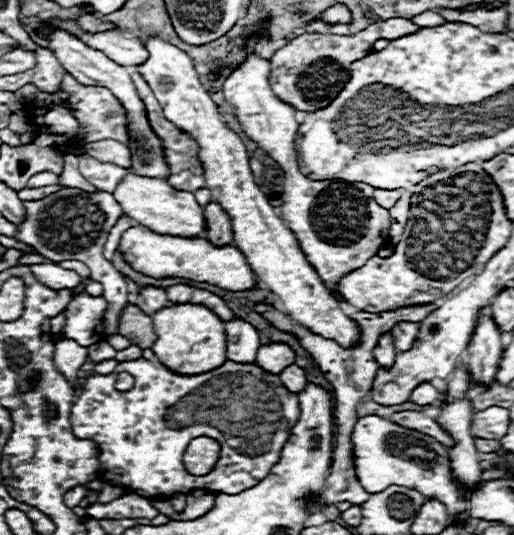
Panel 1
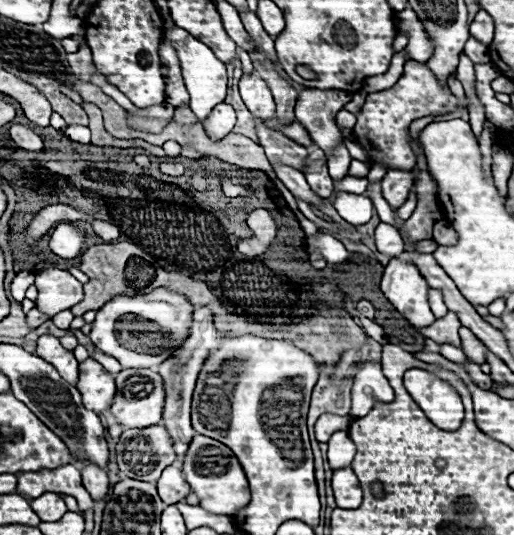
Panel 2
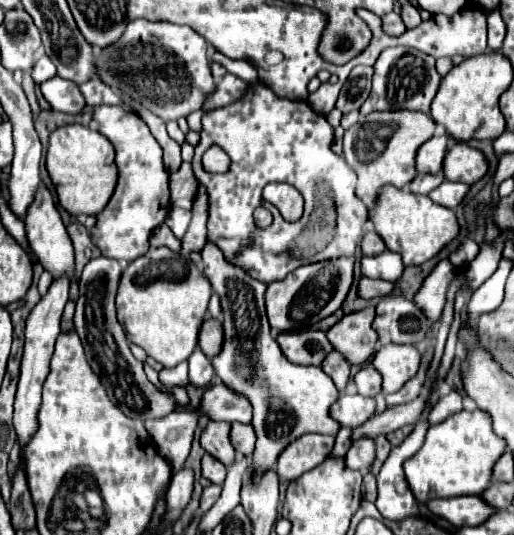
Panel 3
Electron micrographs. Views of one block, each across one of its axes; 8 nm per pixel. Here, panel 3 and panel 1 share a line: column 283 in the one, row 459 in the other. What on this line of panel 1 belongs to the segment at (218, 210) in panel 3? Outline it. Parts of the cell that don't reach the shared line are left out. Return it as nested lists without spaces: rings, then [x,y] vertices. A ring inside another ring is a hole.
[[[138,358],[138,360],[130,360],[130,362],[120,362],[116,366],[114,372],[102,376],[102,374],[92,374],[88,378],[82,380],[82,386],[80,386],[80,396],[78,400],[74,402],[74,406],[71,409],[72,430],[74,430],[74,436],[76,438],[92,438],[92,440],[98,440],[98,458],[100,458],[100,466],[98,466],[98,476],[102,480],[108,480],[108,482],[116,482],[116,484],[122,484],[130,490],[136,490],[138,494],[142,496],[172,496],[172,494],[186,494],[190,490],[208,490],[208,492],[226,492],[226,494],[238,494],[246,488],[252,488],[254,484],[258,484],[258,480],[262,480],[264,476],[268,476],[270,468],[278,462],[280,458],[280,452],[282,452],[282,446],[284,444],[272,444],[272,436],[278,432],[278,430],[292,430],[296,420],[300,416],[300,402],[298,402],[298,394],[290,392],[284,388],[284,384],[280,382],[280,376],[276,374],[268,374],[264,370],[260,370],[260,366],[256,364],[238,364],[238,362],[232,362],[232,360],[226,360],[222,366],[218,366],[216,370],[210,370],[210,372],[204,372],[204,374],[194,374],[194,376],[184,376],[184,374],[176,374],[172,372],[170,368],[166,368],[162,362],[150,362],[150,360],[144,360],[144,358]],[[121,372],[127,372],[134,377],[134,388],[128,390],[128,392],[116,392],[114,390],[114,382],[116,382],[117,375]],[[198,436],[206,436],[206,438],[214,438],[218,444],[220,444],[220,456],[214,464],[214,470],[204,474],[204,476],[192,476],[188,474],[188,470],[184,468],[184,462],[182,462],[182,456],[190,444],[192,438],[198,438]]]

